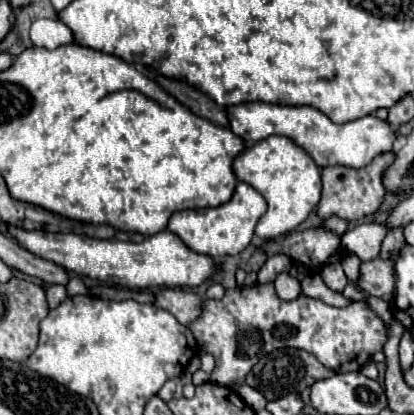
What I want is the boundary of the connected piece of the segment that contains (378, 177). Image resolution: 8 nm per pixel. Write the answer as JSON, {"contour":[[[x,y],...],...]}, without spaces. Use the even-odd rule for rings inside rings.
{"contour":[[[386,151],[378,157],[372,159],[370,165],[360,167],[360,169],[352,169],[352,167],[324,167],[322,169],[322,199],[318,203],[318,215],[328,219],[330,215],[338,215],[344,217],[348,221],[358,221],[366,215],[372,215],[380,209],[380,205],[384,203],[384,195],[386,195],[386,185],[384,185],[384,175],[390,169],[390,165],[394,163],[396,155],[394,151]]]}

